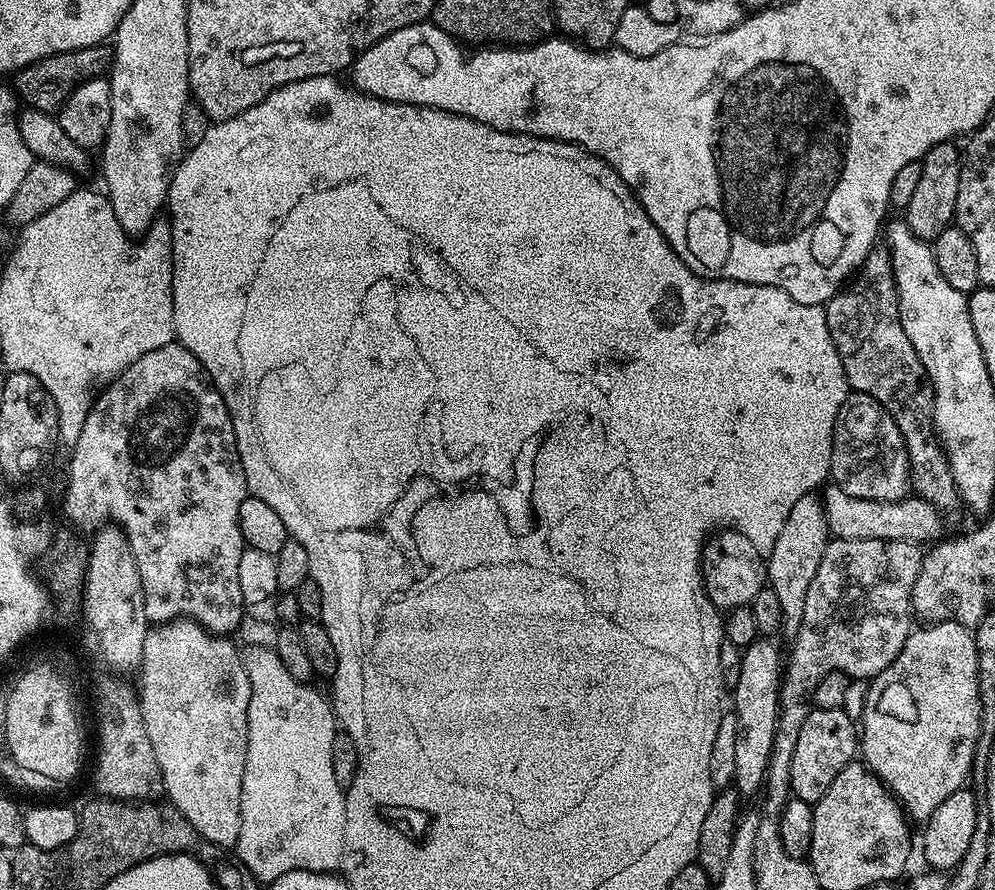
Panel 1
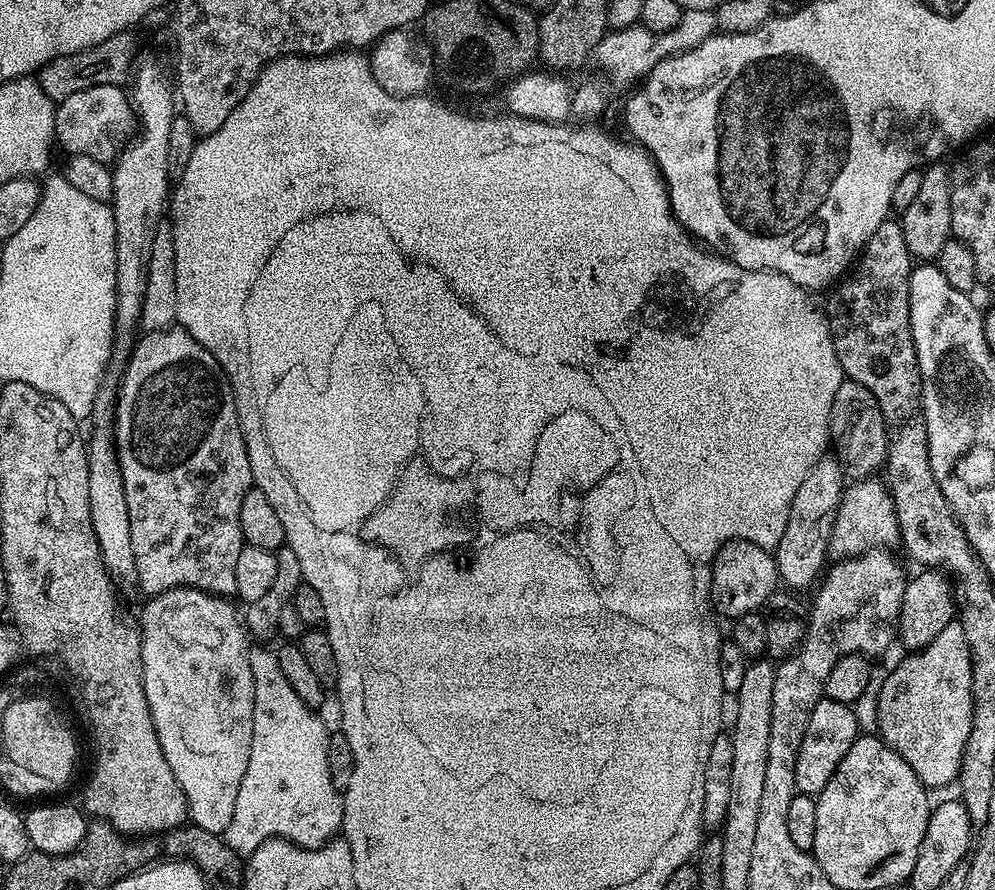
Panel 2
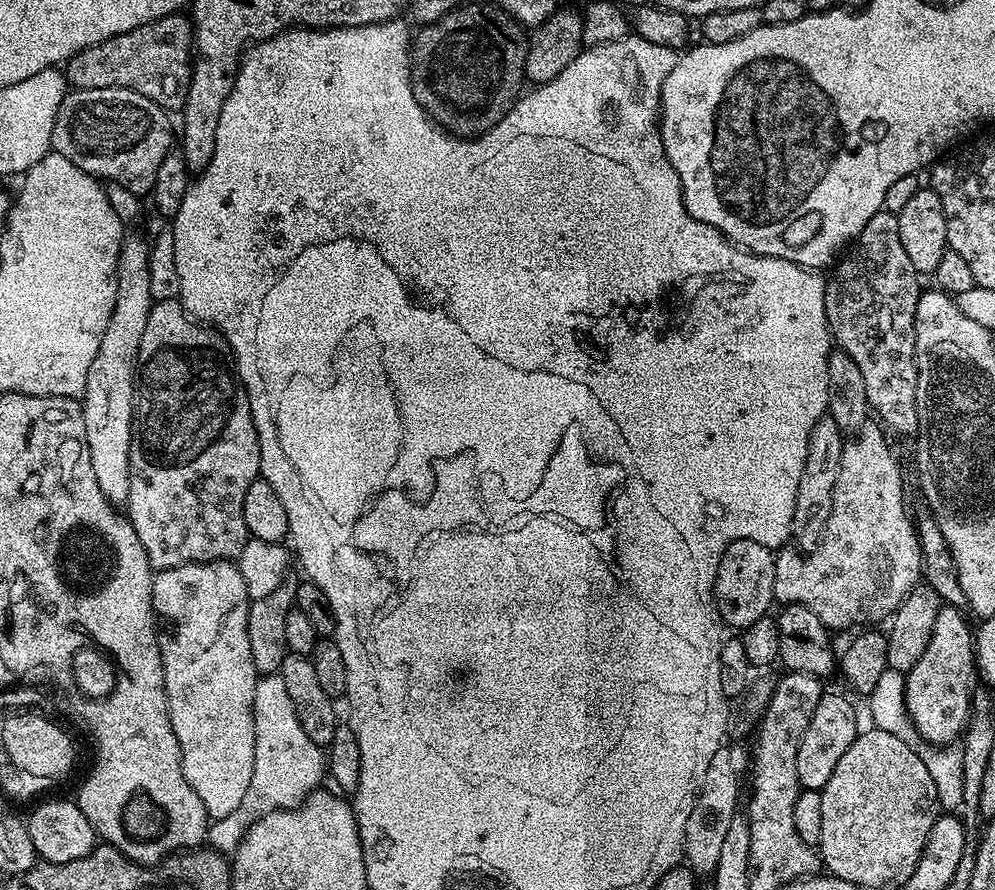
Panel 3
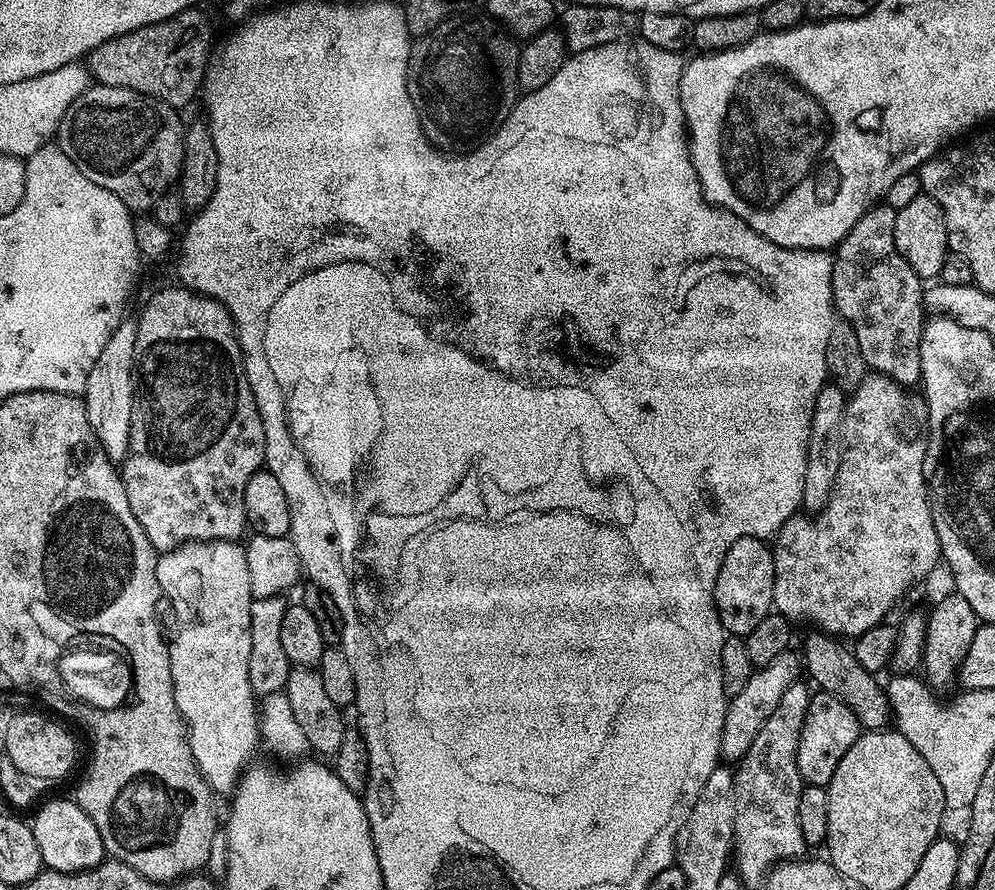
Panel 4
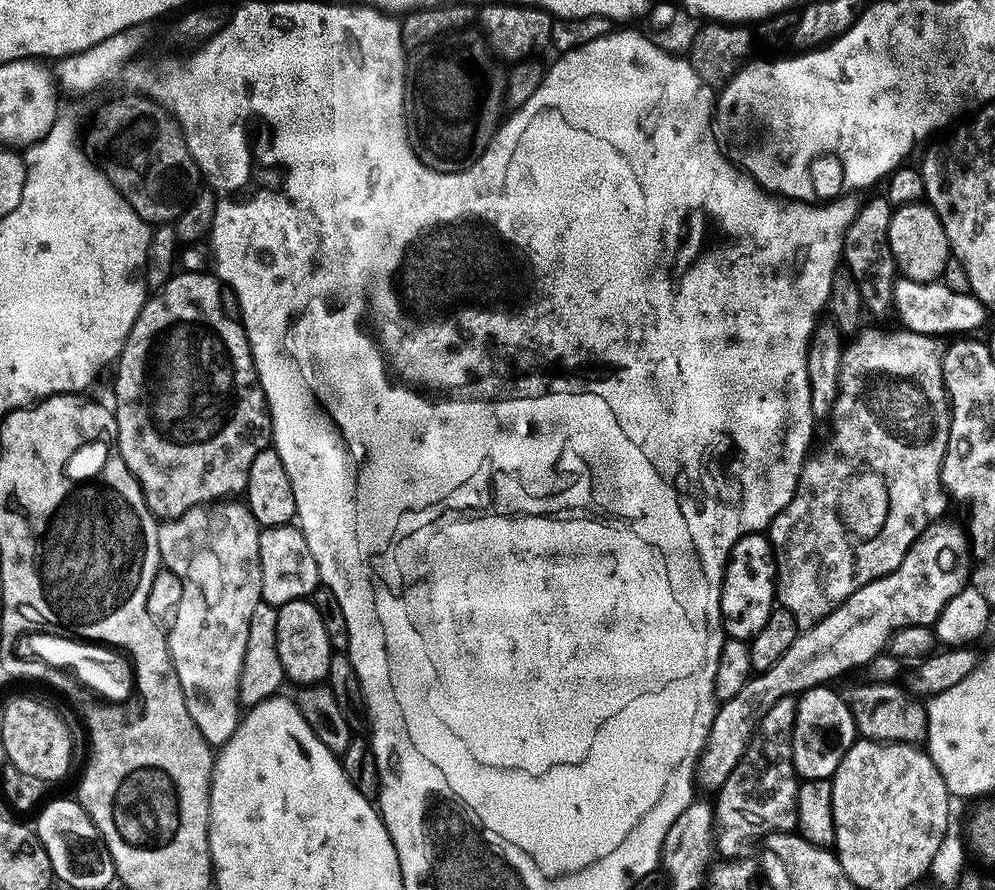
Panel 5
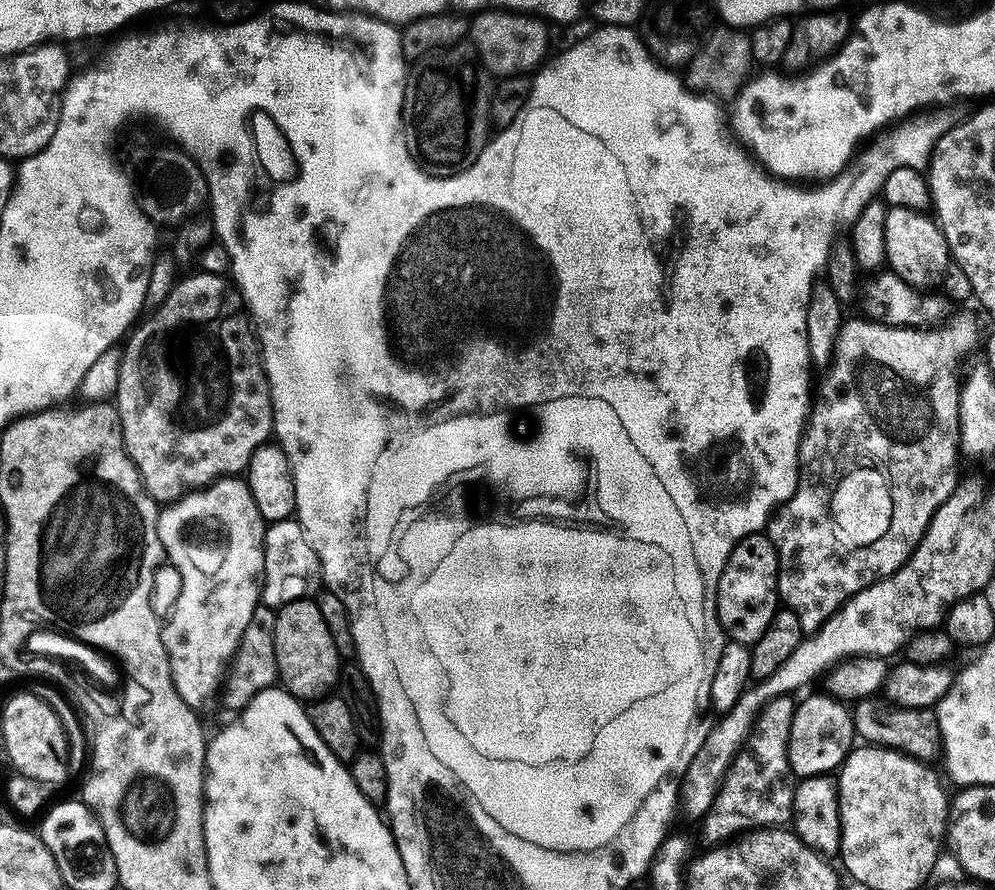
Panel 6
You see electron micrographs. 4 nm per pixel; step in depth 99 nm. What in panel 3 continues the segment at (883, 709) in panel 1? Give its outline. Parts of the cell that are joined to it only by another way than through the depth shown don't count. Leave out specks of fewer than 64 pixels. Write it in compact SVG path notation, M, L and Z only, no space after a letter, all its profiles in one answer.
M941 606L934 621L934 634L926 654L906 673L904 701L921 741L948 746L961 735L970 719L974 684L974 632L968 629L965 613L956 607Z

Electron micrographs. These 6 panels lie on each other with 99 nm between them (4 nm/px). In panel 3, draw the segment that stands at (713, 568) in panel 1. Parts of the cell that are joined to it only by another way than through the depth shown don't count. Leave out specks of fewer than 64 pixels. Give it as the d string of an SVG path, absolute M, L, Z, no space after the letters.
M736 540L722 554L722 562L718 562L718 574L712 587L712 594L716 602L716 611L720 613L721 621L737 630L750 627L758 618L769 615L771 604L774 604L774 566L776 558L773 549L767 548L762 542L753 540Z

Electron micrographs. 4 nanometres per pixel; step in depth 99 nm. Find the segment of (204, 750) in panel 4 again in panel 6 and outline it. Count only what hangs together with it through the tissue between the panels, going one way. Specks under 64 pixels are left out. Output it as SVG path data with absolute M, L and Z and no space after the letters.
M221 478L213 480L211 484L199 489L193 490L186 496L180 497L179 500L173 500L171 504L161 507L156 518L156 529L158 530L158 538L164 547L164 555L167 563L176 567L176 572L180 575L180 593L176 596L176 605L172 608L172 617L165 619L162 624L164 633L164 645L166 646L166 654L170 662L170 670L172 671L172 681L178 690L178 694L189 704L190 707L199 709L200 704L204 704L208 699L217 693L221 687L222 677L225 675L226 669L232 662L232 656L238 650L238 642L245 632L246 626L250 622L250 614L254 614L254 610L261 607L262 604L262 585L264 582L264 529L266 521L262 518L262 514L258 514L258 506L254 506L254 498L250 494L247 483L240 478Z

